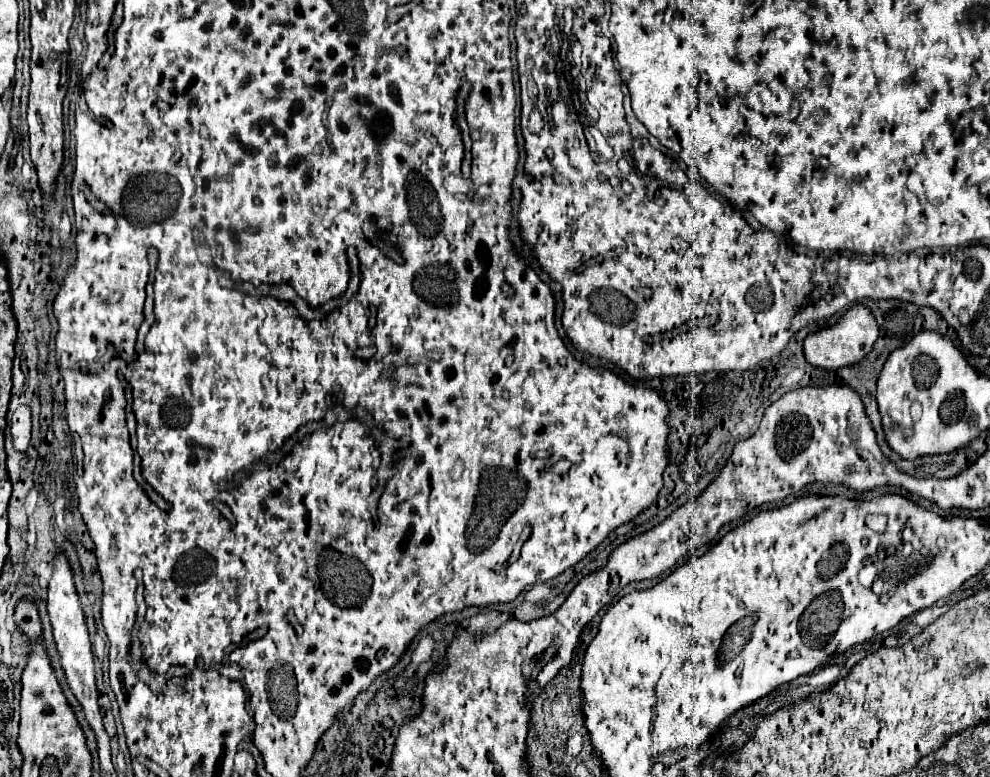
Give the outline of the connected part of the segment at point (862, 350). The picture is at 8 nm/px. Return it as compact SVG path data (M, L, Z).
M858 304L858 306L850 308L840 318L840 322L834 324L832 328L822 328L822 330L806 336L804 354L806 354L806 360L812 366L826 368L826 370L838 370L838 368L844 368L844 366L858 364L872 350L872 346L878 340L878 336L880 336L880 328L878 328L878 322L872 316L870 308Z

